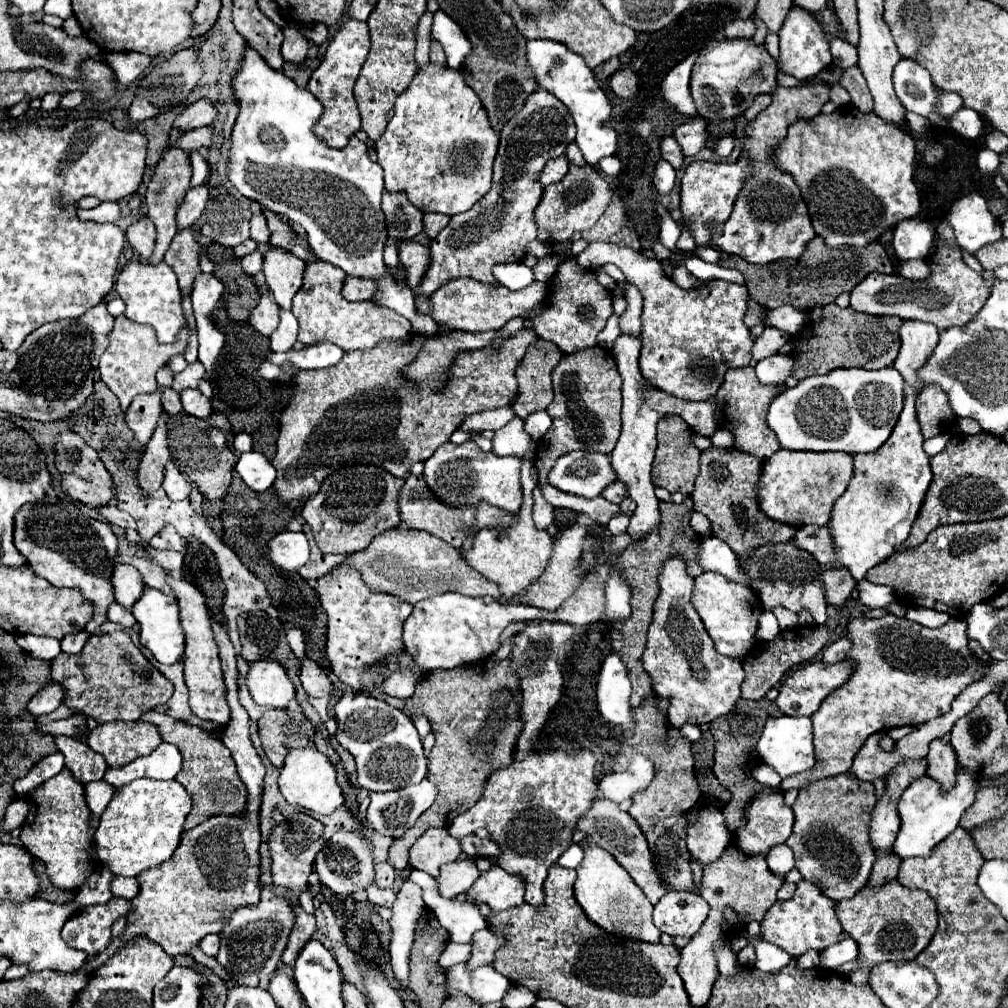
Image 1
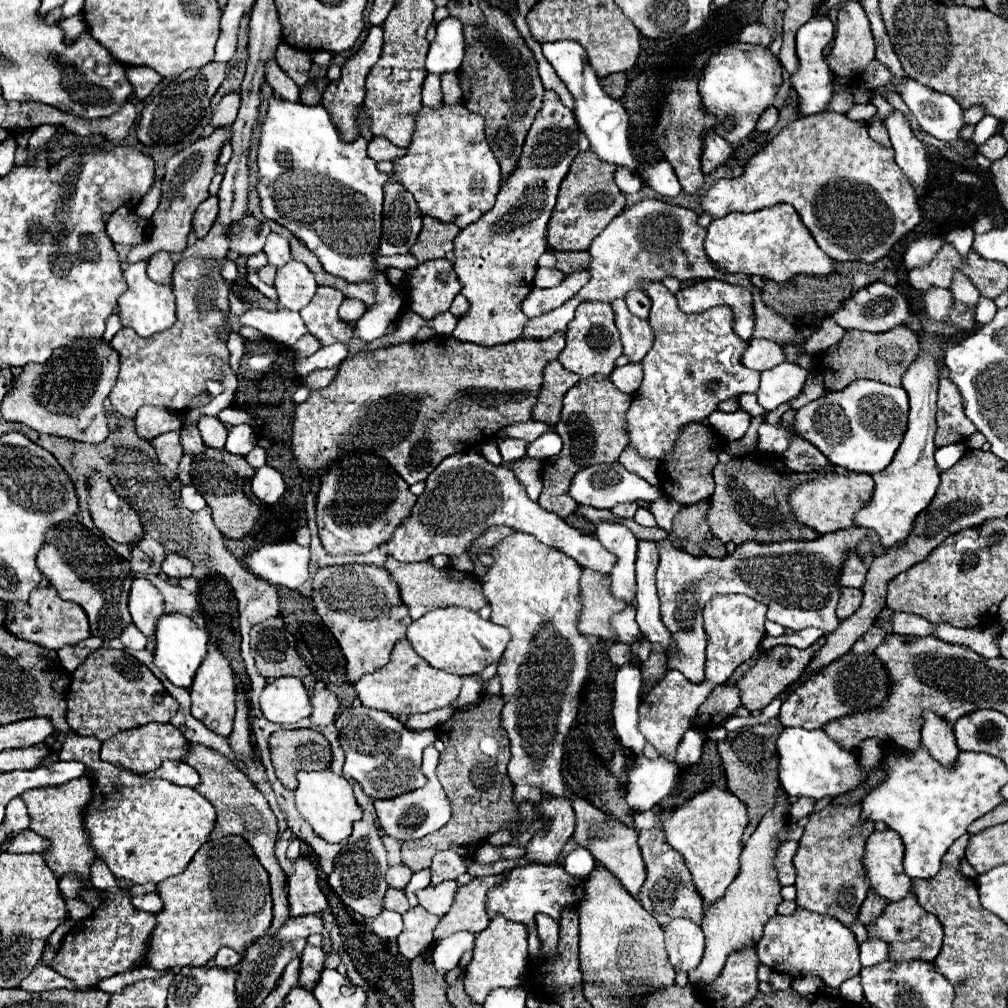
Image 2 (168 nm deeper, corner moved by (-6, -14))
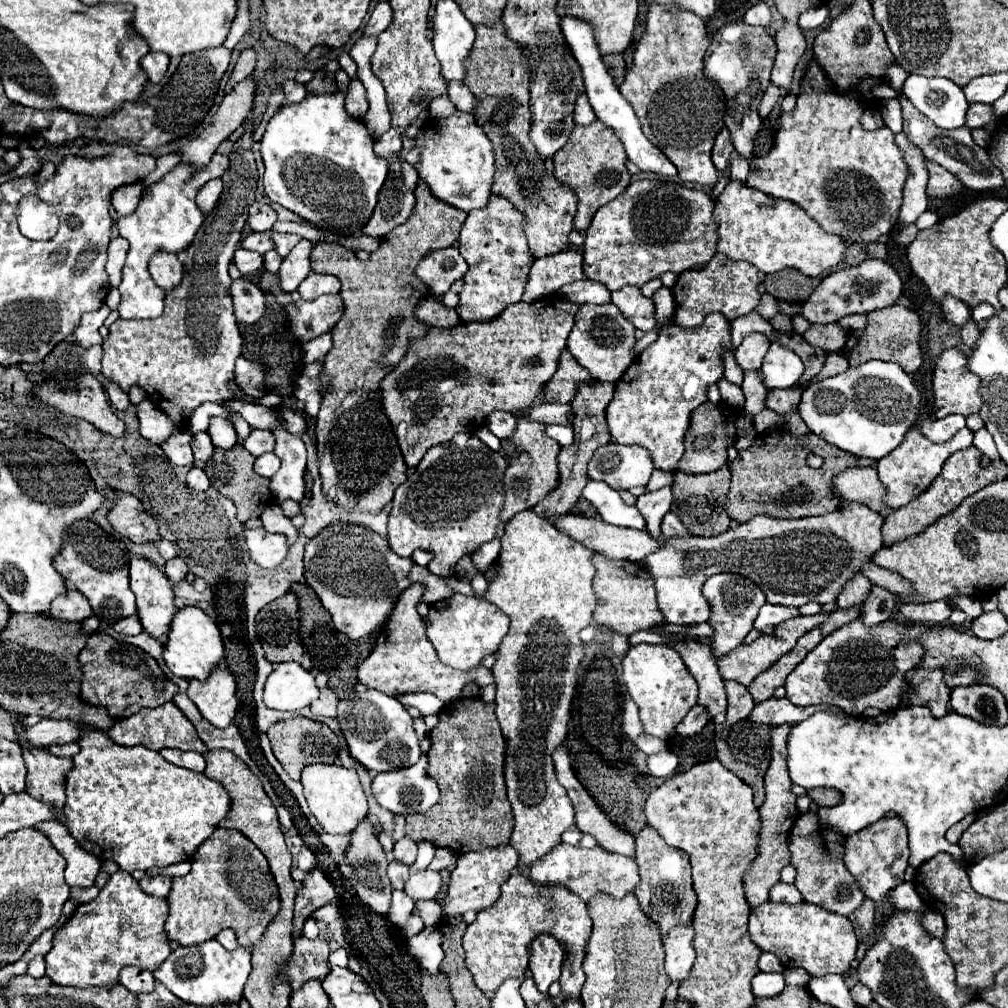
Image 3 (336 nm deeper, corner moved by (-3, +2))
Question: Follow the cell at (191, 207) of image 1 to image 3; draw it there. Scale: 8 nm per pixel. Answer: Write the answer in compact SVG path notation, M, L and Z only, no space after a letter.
M215 178L211 182L207 182L199 192L197 192L197 206L203 214L209 214L213 210L213 206L219 200L219 194L223 190L223 182L221 178Z

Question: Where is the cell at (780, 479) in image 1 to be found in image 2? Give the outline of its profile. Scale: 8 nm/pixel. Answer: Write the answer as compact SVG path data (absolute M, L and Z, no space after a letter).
M852 472L848 476L830 474L804 482L798 488L794 488L790 492L790 506L802 524L818 530L820 534L830 534L854 526L854 514L870 502L872 492L874 492L874 480L870 474L852 474Z

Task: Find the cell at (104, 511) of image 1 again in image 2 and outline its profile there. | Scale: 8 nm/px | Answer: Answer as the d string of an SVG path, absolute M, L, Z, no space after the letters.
M144 536L140 542L138 542L138 548L142 548L150 558L154 558L154 562L158 564L158 566L162 566L162 562L164 562L164 558L166 558L166 550L164 550L164 546L160 546L156 540L152 540L150 536Z

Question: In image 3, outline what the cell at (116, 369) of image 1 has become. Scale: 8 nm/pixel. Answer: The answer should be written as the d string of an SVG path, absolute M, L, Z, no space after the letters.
M245 122L243 128L245 132L229 154L229 168L221 176L225 192L217 206L205 216L195 240L185 250L185 272L181 282L167 292L163 316L153 320L117 318L109 328L109 336L103 340L103 376L117 382L123 392L139 384L175 424L183 424L183 432L161 444L165 456L177 466L193 464L189 430L189 414L193 408L207 400L221 402L243 396L231 394L225 386L225 380L233 380L235 358L241 356L241 334L233 318L233 300L229 294L233 282L229 264L233 252L239 248L247 208L255 202L257 190L257 168L251 150L255 124Z

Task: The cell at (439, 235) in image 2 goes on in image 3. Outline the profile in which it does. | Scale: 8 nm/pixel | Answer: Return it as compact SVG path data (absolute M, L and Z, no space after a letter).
M419 180L415 190L415 210L411 218L389 232L385 238L381 238L381 244L375 252L371 252L369 260L359 260L353 250L337 244L337 242L317 242L311 252L311 268L319 274L331 274L337 276L341 282L341 296L345 300L345 314L331 330L333 334L333 346L329 354L323 360L323 370L319 378L327 380L325 390L321 392L321 408L317 414L317 456L319 456L319 474L323 482L323 494L329 502L335 502L337 506L357 508L363 512L377 514L381 512L391 500L393 492L399 484L407 480L407 466L403 462L401 450L397 446L391 422L387 416L383 416L381 404L379 404L379 384L391 372L391 368L397 366L397 362L405 356L409 340L419 338L427 332L427 324L415 320L413 308L415 304L429 294L429 290L423 286L421 280L415 276L415 266L419 260L437 248L449 248L459 238L459 230L467 218L463 210L457 210L441 200L437 200L427 184Z

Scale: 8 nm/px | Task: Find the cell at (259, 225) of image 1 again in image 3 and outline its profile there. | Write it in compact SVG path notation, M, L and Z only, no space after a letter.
M271 232L271 240L275 242L275 250L279 256L287 256L291 252L291 248L301 240L301 236L297 234L281 234L281 232Z

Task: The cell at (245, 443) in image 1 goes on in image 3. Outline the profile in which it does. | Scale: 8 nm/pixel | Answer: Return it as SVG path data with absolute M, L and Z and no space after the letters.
M251 430L251 434L245 438L243 446L253 454L253 456L261 456L265 452L273 452L275 446L275 438L269 430Z

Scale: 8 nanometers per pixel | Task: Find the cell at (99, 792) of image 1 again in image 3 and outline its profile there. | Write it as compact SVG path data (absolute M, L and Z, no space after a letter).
M117 870L115 874L111 874L109 882L101 888L99 896L89 904L77 906L73 916L55 932L53 946L45 956L47 976L61 986L87 988L87 986L111 986L119 982L117 976L123 966L137 966L143 970L153 970L171 954L169 940L163 932L165 920L167 920L167 900L153 898L141 892L137 880L129 872Z

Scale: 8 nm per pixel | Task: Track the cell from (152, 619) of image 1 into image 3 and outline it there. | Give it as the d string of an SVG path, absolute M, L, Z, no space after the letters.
M185 606L185 608L177 610L171 620L171 630L169 630L167 642L163 644L163 660L165 660L167 668L179 678L205 680L207 674L211 672L211 668L215 664L223 662L223 642L221 642L219 628L201 608Z

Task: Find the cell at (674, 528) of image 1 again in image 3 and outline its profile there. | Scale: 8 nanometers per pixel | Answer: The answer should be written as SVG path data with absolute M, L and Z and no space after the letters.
M727 466L703 476L687 476L685 472L675 472L671 510L679 516L685 528L693 532L693 536L717 536L729 528L731 518L723 510L723 502L729 490L729 480L731 480L731 472Z

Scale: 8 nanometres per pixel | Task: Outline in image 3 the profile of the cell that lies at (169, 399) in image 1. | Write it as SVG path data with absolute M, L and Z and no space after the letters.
M195 432L191 448L193 448L195 460L199 464L205 464L213 456L213 444L211 444L211 438L209 438L207 432Z

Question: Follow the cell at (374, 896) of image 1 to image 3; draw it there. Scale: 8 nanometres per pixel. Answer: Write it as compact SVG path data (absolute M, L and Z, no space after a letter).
M391 862L389 864L389 880L391 880L391 886L397 888L397 890L403 890L405 882L407 882L407 876L409 876L409 866L405 864L399 864L399 862Z

